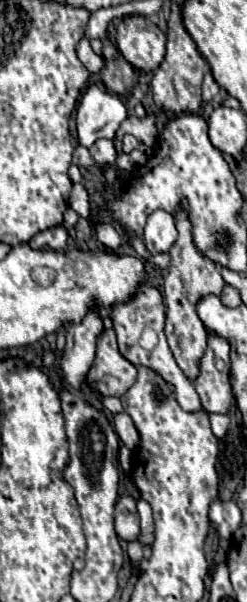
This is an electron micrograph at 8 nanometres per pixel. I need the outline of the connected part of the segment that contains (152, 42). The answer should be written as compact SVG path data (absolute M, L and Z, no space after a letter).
M127 16L117 26L117 48L129 64L153 72L165 58L165 34L145 16Z

